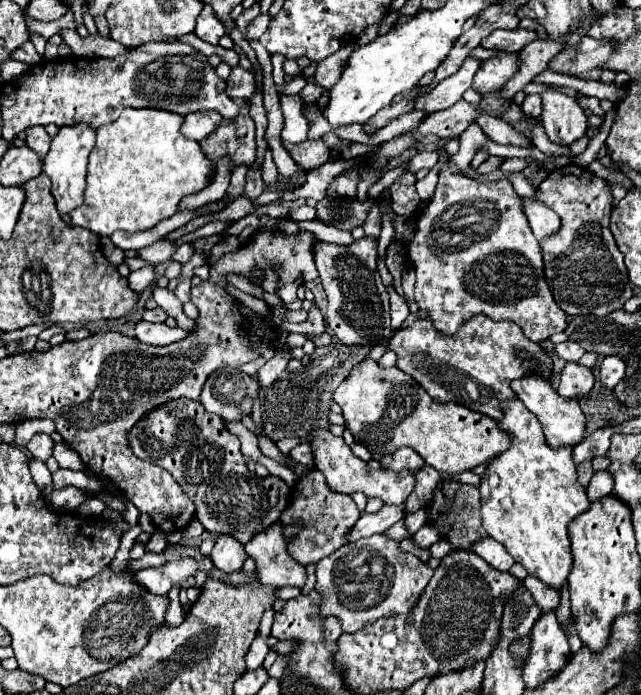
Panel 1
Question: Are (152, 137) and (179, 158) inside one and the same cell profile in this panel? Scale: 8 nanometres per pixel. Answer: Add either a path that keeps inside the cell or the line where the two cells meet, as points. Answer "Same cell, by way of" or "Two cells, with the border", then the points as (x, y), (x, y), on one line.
Same cell, by way of (166, 147)

